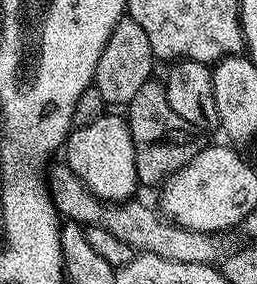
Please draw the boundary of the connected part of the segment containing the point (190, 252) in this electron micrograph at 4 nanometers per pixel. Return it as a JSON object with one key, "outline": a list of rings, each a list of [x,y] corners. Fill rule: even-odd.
{"outline":[[[64,164],[53,166],[51,165],[48,170],[48,185],[50,198],[59,215],[86,228],[92,226],[104,228],[104,232],[112,232],[112,236],[124,240],[128,248],[139,254],[151,254],[164,260],[176,260],[184,264],[218,266],[236,249],[236,243],[230,236],[223,236],[221,233],[208,234],[205,230],[189,230],[178,226],[155,207],[154,211],[152,207],[138,202],[139,200],[105,202],[88,189],[84,180],[76,176],[76,172],[72,172]]]}

